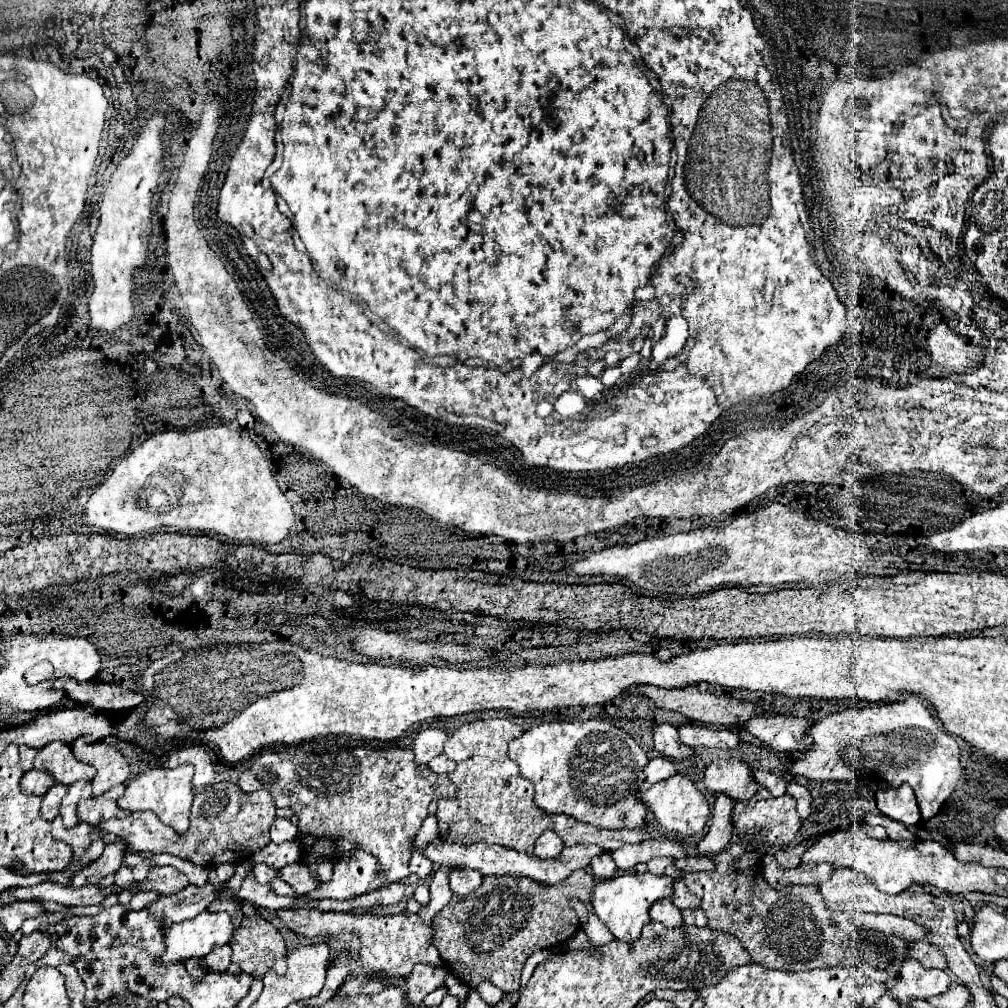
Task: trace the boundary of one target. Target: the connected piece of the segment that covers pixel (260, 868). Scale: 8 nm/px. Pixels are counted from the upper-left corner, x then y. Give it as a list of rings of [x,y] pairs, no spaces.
[[[253,864],[253,870],[251,872],[253,872],[253,876],[257,878],[259,884],[269,884],[279,874],[275,868],[269,868],[265,864]]]

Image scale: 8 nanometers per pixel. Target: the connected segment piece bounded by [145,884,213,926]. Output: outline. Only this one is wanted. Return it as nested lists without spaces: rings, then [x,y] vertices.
[[[187,886],[181,892],[175,892],[173,896],[161,896],[157,902],[147,904],[145,908],[149,914],[155,914],[161,918],[163,926],[169,926],[173,922],[181,922],[187,918],[197,916],[213,902],[213,886]]]

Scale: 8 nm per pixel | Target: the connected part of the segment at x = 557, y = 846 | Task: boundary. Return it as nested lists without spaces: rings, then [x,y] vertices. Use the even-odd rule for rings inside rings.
[[[547,830],[547,832],[543,832],[543,834],[537,838],[533,854],[537,854],[541,860],[553,860],[553,858],[557,858],[557,856],[561,854],[561,850],[563,850],[561,838],[559,838],[555,832]]]

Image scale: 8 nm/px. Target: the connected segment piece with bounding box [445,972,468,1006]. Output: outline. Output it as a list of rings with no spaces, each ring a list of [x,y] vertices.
[[[448,972],[445,985],[448,987],[449,994],[458,998],[459,1006],[464,1005],[468,992],[467,986],[461,984],[461,982],[459,982],[459,980],[457,980],[457,978],[455,978],[455,976],[453,976],[450,972]]]

